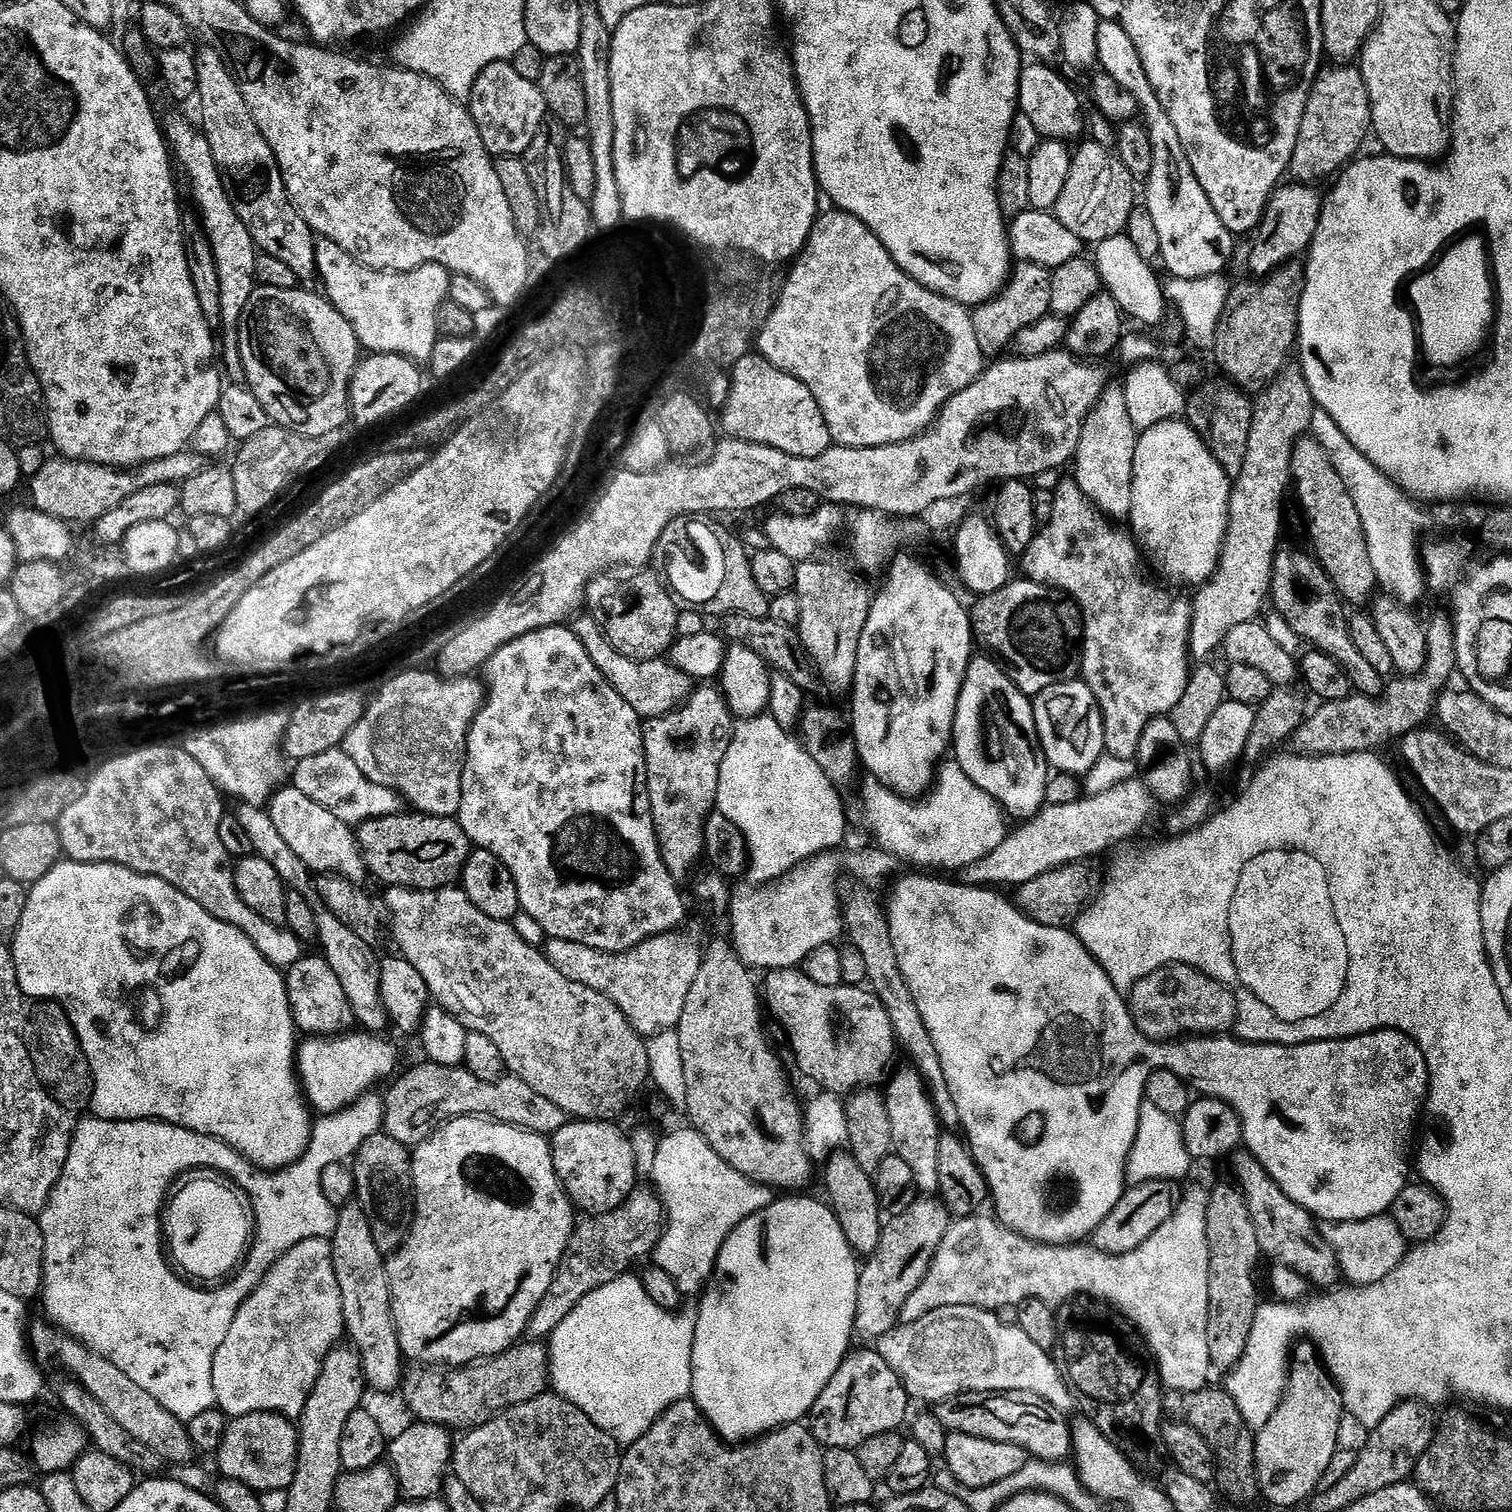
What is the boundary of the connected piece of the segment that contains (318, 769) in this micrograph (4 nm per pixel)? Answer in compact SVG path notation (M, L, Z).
M339 747L299 761L294 768L294 787L351 826L387 816L399 816L402 812L400 793L386 786L378 786L378 782L370 782L370 778L366 778L366 774L354 766L348 753Z

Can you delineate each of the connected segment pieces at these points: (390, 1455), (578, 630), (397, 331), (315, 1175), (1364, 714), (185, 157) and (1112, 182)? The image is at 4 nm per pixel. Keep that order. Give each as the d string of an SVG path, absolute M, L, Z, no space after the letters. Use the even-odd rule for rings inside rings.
M415 1422L406 1431L390 1441L386 1456L400 1483L401 1493L409 1500L435 1500L444 1491L445 1479L452 1466L454 1436L442 1424Z
M583 616L575 621L574 631L582 646L586 646L586 654L590 654L590 662L598 666L606 682L610 682L610 686L614 686L614 690L618 690L618 694L622 694L622 698L626 698L626 702L630 702L630 706L634 706L634 710L645 721L656 720L668 712L673 712L692 695L694 680L676 668L675 664L664 658L659 660L626 658L621 652L614 650L614 646L602 631L601 621L597 617L595 620L592 616Z
M316 240L316 270L324 283L326 299L354 328L361 349L372 354L405 356L413 362L428 362L438 341L436 319L439 308L449 299L448 269L424 264L409 272L380 272L359 264L332 240Z
M379 1097L369 1098L362 1098L339 1112L321 1115L313 1123L311 1142L303 1158L288 1169L270 1171L256 1168L244 1156L224 1144L224 1152L228 1152L228 1156L236 1156L236 1164L220 1164L220 1174L228 1176L238 1190L248 1194L253 1204L254 1235L245 1260L232 1276L231 1282L196 1293L196 1296L208 1294L208 1304L212 1304L208 1312L228 1312L228 1308L232 1308L232 1317L236 1318L246 1298L261 1284L283 1253L298 1242L310 1238L331 1239L337 1232L339 1209L324 1196L322 1173L330 1164L347 1163L355 1157L366 1138L381 1131L383 1101ZM244 1176L248 1176L248 1180L244 1180Z
M1440 612L1434 615L1430 622L1427 621L1425 632L1427 634L1427 662L1424 671L1419 677L1410 679L1395 678L1390 680L1385 687L1385 695L1379 701L1380 706L1376 710L1377 704L1371 697L1353 694L1344 700L1327 701L1314 714L1303 719L1292 737L1293 748L1299 755L1308 756L1345 756L1364 754L1374 750L1376 746L1386 744L1394 738L1401 739L1412 731L1419 729L1428 716L1431 717L1435 707L1438 691L1441 691L1456 668L1458 652L1456 642L1458 635L1455 629L1453 617L1448 613Z
M178 118L166 124L166 139L172 147L175 159L178 161L190 178L192 186L192 194L197 206L200 208L200 224L211 242L211 249L214 250L215 266L218 267L218 282L219 282L219 308L220 319L219 325L222 326L222 334L220 333L220 362L222 372L225 379L231 385L245 385L245 367L242 366L241 348L238 346L238 326L243 321L243 312L253 301L255 281L255 266L258 260L258 249L253 241L253 236L246 229L246 224L238 217L236 205L233 203L231 193L229 192L227 183L225 182L223 173L220 170L219 164L214 162L214 154L210 148L209 140L196 127L196 129L186 120Z
M1095 142L1087 143L1081 143L1081 148L1075 149L1070 178L1066 178L1066 187L1062 190L1062 198L1058 198L1054 214L1062 222L1062 226L1070 230L1070 234L1078 234L1085 245L1097 246L1103 240L1114 238L1127 229L1128 219L1137 200L1132 193L1134 179L1114 159L1113 153Z

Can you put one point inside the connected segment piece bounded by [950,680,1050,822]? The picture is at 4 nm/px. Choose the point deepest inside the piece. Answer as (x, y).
(1023, 796)

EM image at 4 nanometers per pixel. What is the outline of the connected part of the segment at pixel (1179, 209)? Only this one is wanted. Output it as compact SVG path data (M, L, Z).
M1105 20L1098 26L1098 61L1099 67L1103 73L1114 78L1122 88L1128 90L1136 98L1142 119L1144 118L1145 127L1151 141L1151 171L1146 179L1146 201L1145 207L1154 221L1154 227L1158 233L1158 244L1160 262L1166 266L1171 273L1170 276L1180 280L1197 280L1202 277L1221 275L1225 269L1224 266L1234 250L1233 233L1226 230L1222 220L1218 218L1217 212L1213 210L1206 192L1198 182L1197 175L1194 174L1193 166L1186 156L1185 147L1182 146L1178 130L1175 129L1169 114L1166 113L1162 102L1158 101L1154 88L1150 85L1150 80L1146 72L1142 69L1141 58L1138 56L1138 50L1134 47L1134 42L1122 30L1122 26L1115 20Z

